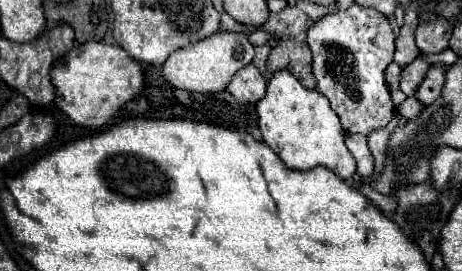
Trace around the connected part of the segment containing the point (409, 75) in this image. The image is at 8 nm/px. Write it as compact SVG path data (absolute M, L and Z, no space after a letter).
M418 56L412 64L408 64L404 70L402 70L402 82L400 82L400 90L406 94L406 96L414 96L418 86L422 84L426 72L430 68L430 62L422 56Z

